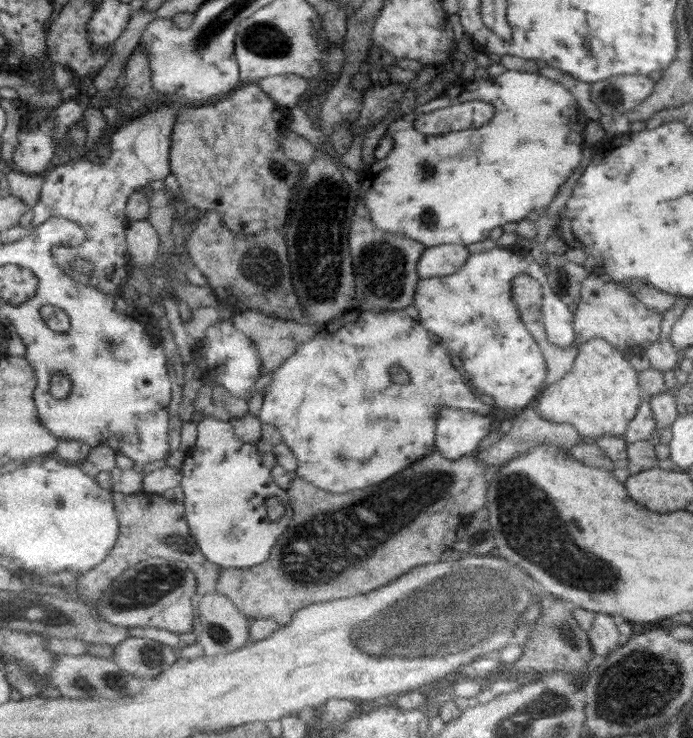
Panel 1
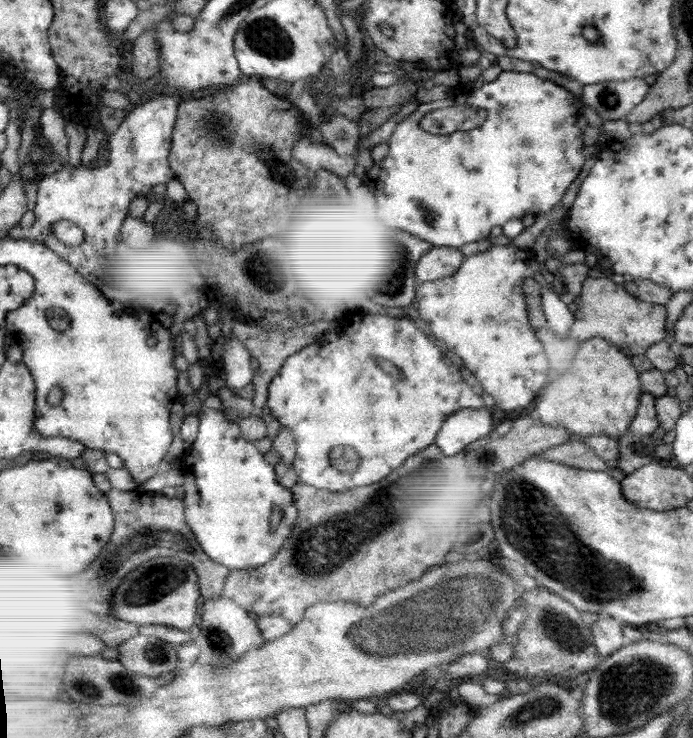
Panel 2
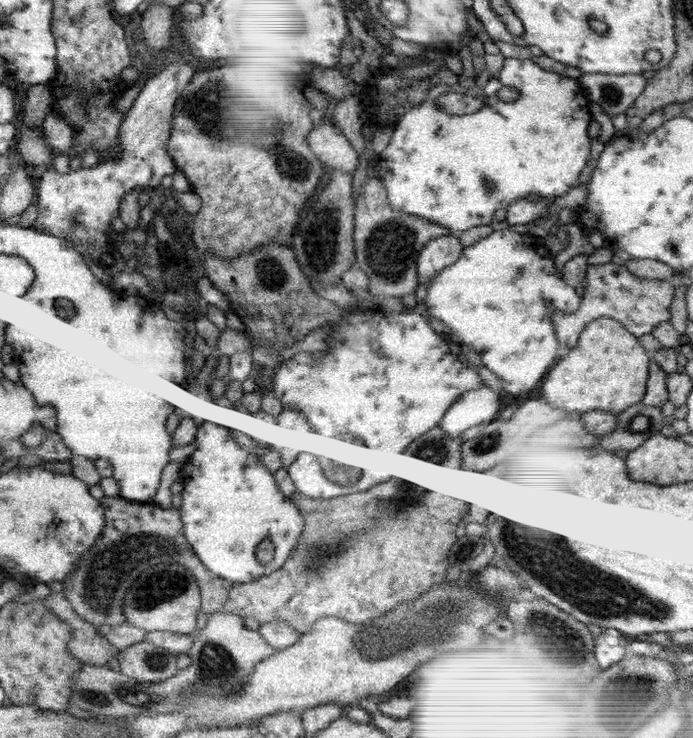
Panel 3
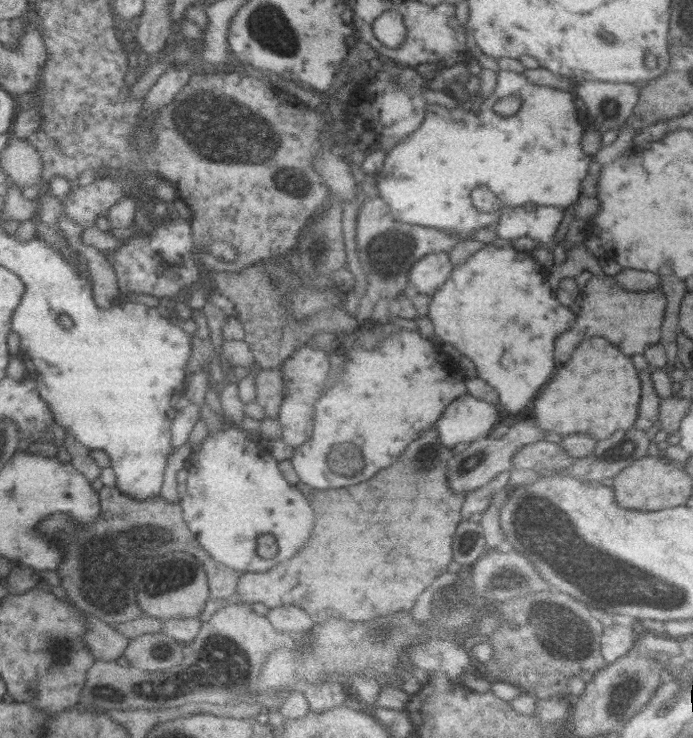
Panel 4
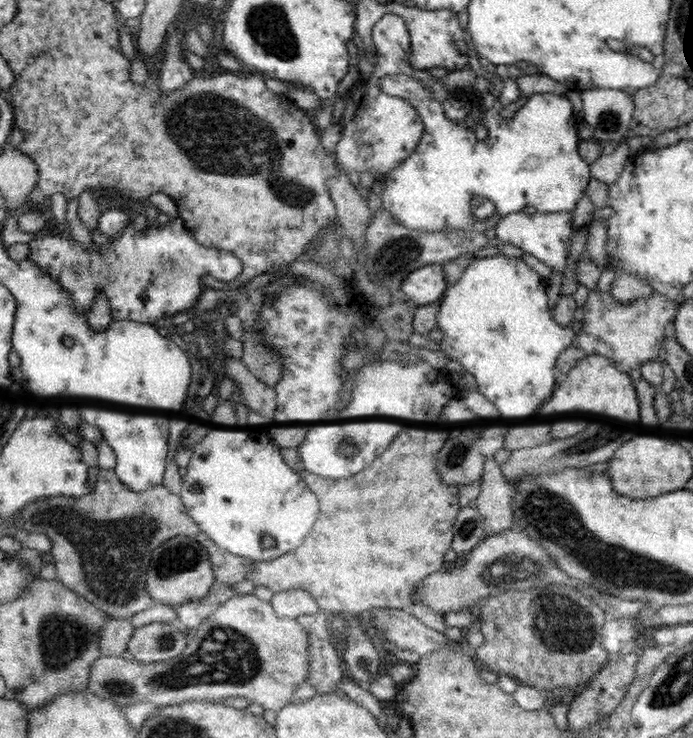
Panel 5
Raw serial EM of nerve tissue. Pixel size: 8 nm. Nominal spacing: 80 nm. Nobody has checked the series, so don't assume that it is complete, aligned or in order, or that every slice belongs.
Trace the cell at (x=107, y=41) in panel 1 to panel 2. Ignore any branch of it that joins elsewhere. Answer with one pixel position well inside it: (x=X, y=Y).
(x=120, y=11)

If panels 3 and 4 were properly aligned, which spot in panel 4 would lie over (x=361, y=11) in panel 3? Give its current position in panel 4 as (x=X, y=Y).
(x=354, y=32)

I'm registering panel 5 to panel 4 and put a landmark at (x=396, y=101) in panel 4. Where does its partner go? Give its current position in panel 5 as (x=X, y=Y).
(x=396, y=107)

